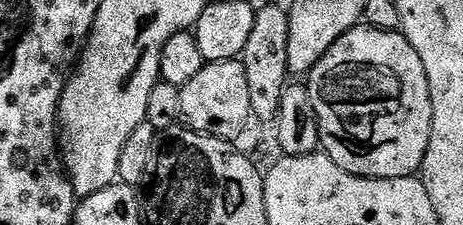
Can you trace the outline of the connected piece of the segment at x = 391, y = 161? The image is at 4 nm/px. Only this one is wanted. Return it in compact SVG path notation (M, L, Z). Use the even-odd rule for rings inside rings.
M359 26L348 30L340 39L320 58L320 62L314 67L312 75L308 80L310 97L312 98L312 110L316 110L318 119L318 143L321 151L340 166L340 170L348 170L348 174L368 180L391 180L392 178L408 178L418 176L422 171L424 154L428 150L428 138L432 134L432 98L428 90L428 74L424 74L424 62L420 54L407 42L401 31L385 32L376 30L369 26Z

